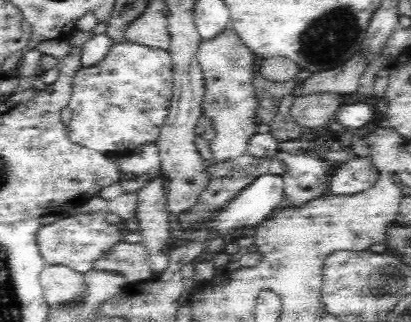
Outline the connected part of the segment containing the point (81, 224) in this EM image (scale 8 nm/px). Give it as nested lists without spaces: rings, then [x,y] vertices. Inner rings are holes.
[[[75,211],[75,217],[65,217],[63,221],[49,225],[49,227],[39,227],[35,231],[35,243],[39,247],[39,253],[47,265],[63,265],[69,267],[81,275],[91,271],[93,261],[99,259],[109,247],[115,243],[121,243],[129,239],[129,235],[123,231],[121,225],[107,225],[105,223],[105,211],[101,213],[81,213]]]

